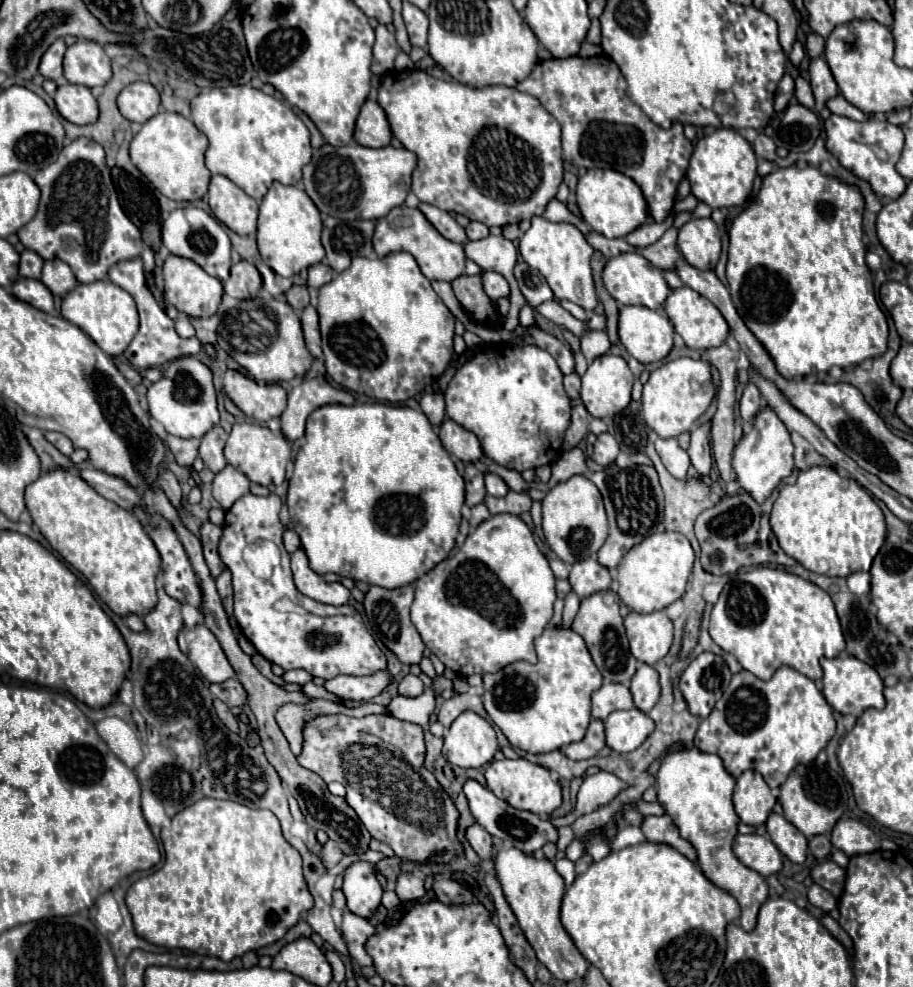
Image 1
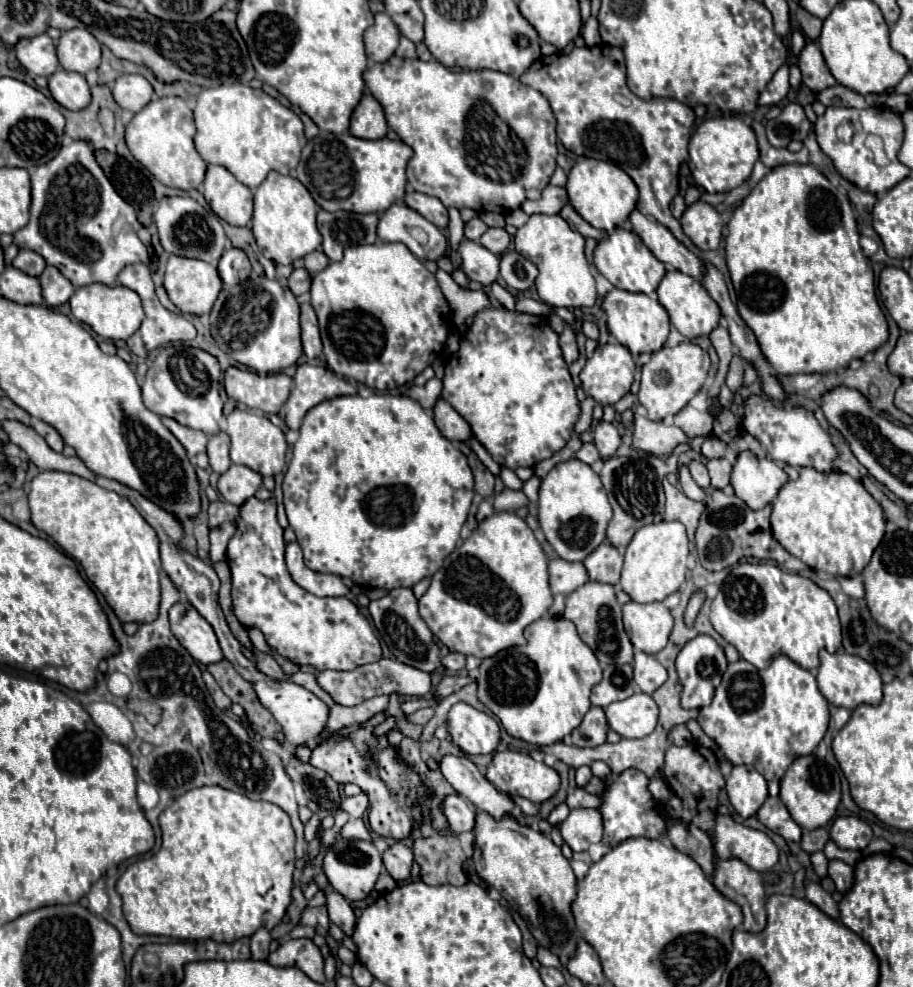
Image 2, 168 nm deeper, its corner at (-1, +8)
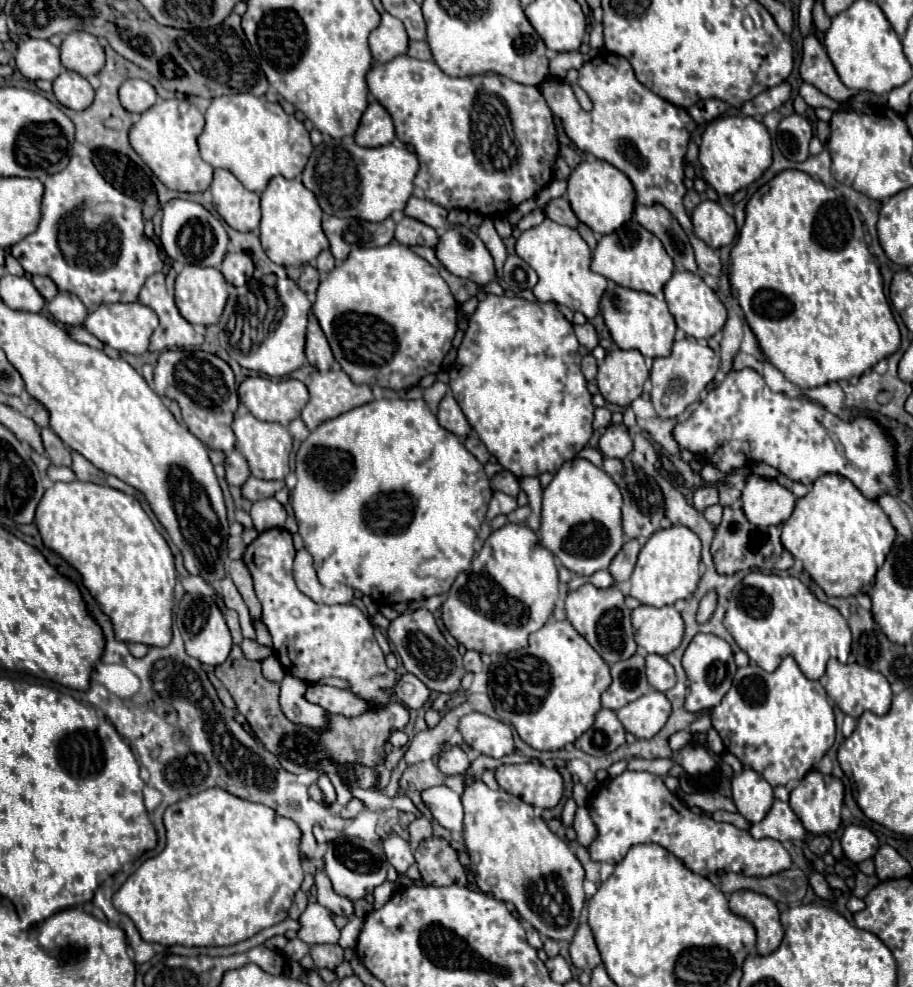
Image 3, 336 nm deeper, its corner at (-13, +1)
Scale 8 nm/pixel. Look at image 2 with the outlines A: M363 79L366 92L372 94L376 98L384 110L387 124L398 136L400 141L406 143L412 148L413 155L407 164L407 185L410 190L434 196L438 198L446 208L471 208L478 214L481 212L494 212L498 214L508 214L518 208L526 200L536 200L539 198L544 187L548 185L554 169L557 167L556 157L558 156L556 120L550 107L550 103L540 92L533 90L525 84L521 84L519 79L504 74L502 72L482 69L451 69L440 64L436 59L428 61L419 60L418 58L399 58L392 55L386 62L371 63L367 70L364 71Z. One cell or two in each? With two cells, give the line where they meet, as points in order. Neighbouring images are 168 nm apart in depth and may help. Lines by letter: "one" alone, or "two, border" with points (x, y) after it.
A: one

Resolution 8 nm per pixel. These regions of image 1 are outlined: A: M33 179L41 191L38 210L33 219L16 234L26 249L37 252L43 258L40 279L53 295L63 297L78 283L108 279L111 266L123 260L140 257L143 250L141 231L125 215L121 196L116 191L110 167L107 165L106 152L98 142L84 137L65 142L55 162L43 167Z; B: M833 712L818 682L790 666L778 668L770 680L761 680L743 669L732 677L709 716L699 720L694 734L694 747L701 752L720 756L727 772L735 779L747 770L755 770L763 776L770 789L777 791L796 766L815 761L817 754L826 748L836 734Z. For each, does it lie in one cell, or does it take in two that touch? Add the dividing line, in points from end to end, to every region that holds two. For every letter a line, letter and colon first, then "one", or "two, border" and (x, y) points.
A: two, border (44, 261), (52, 258), (62, 259), (73, 272), (78, 282)
B: one

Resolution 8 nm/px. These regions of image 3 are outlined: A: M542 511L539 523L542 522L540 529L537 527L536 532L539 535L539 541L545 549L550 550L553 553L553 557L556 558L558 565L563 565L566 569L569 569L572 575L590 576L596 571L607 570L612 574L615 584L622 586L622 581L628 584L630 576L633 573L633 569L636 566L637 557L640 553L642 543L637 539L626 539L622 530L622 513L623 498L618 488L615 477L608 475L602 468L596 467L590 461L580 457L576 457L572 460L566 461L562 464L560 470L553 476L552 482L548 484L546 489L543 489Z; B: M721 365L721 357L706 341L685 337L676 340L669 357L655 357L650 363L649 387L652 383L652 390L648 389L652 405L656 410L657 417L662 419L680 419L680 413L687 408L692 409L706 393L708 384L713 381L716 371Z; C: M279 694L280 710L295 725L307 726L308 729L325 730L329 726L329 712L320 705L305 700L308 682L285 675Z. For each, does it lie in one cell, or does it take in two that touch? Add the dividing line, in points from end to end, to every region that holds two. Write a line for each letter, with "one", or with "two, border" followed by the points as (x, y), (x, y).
A: two, border (626, 539), (619, 551), (609, 562), (607, 569)
B: one
C: one

